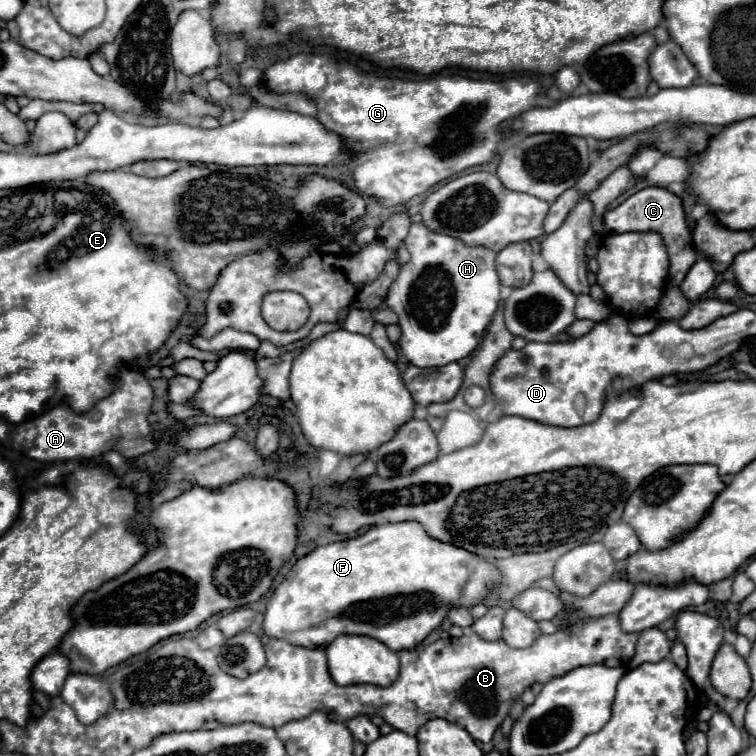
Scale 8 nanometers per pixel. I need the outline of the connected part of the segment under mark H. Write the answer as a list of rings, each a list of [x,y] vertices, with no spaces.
[[[413,224],[405,246],[411,254],[409,262],[401,264],[399,276],[393,280],[385,304],[397,314],[401,338],[399,348],[403,356],[419,368],[439,368],[443,364],[459,362],[467,358],[479,344],[481,334],[489,326],[497,306],[499,306],[499,278],[495,272],[495,252],[483,246],[467,246],[463,240],[455,240],[455,236],[443,236],[439,232],[431,232],[425,224]]]

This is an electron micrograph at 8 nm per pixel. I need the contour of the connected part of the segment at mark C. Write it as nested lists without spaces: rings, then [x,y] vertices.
[[[643,188],[635,192],[631,198],[627,198],[621,206],[615,210],[605,212],[605,232],[657,232],[661,234],[667,254],[669,254],[669,284],[679,286],[689,272],[689,268],[697,262],[697,252],[691,246],[691,232],[685,224],[685,214],[681,200],[663,190],[663,188]]]

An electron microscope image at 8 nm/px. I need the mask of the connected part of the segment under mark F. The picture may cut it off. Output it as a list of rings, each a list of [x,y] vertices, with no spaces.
[[[411,520],[383,524],[357,538],[319,546],[297,560],[267,604],[263,632],[271,638],[283,638],[307,648],[311,648],[311,644],[327,646],[339,634],[365,634],[379,638],[379,642],[391,650],[411,650],[441,626],[451,608],[473,608],[483,604],[485,598],[493,596],[495,584],[499,584],[499,568],[495,568],[495,560],[475,556],[465,548],[455,548],[455,544],[431,540],[425,528]]]

